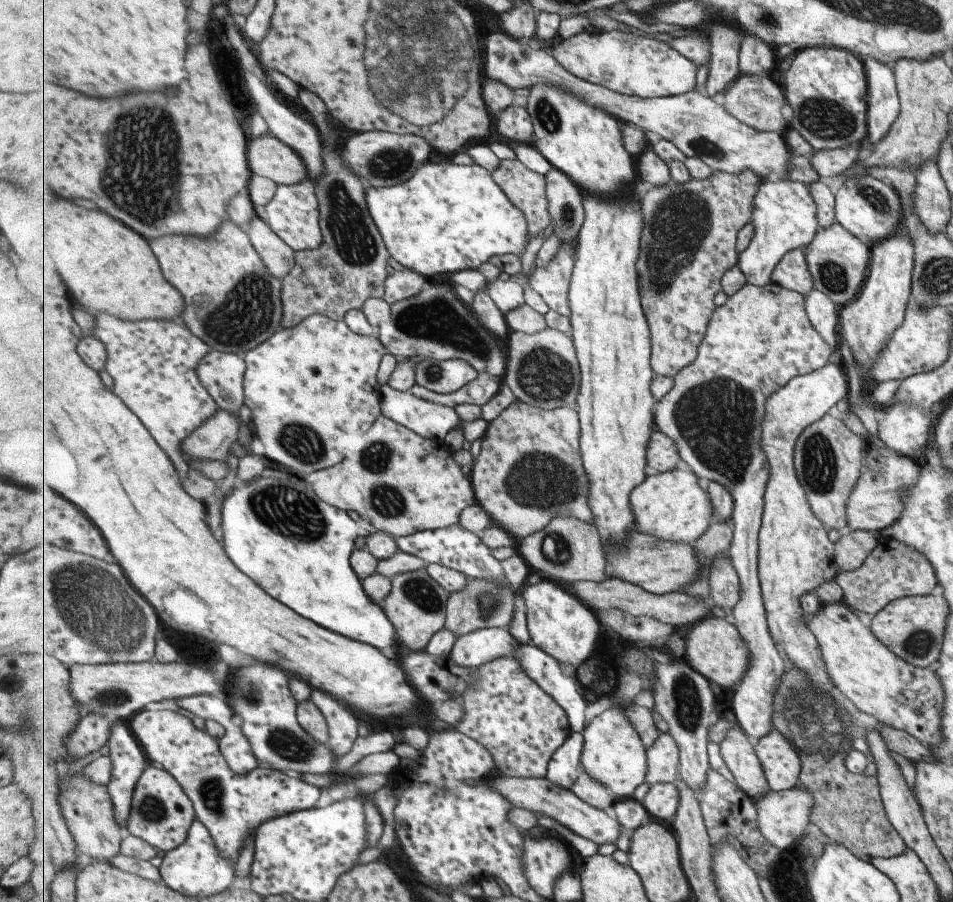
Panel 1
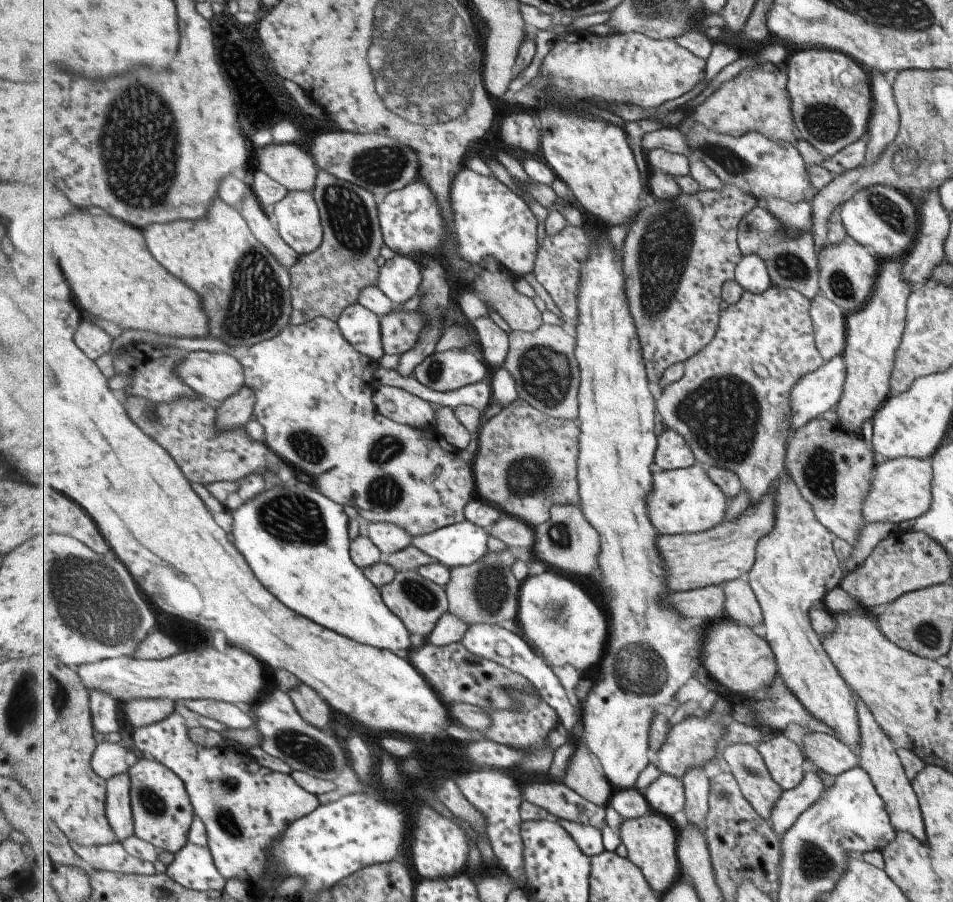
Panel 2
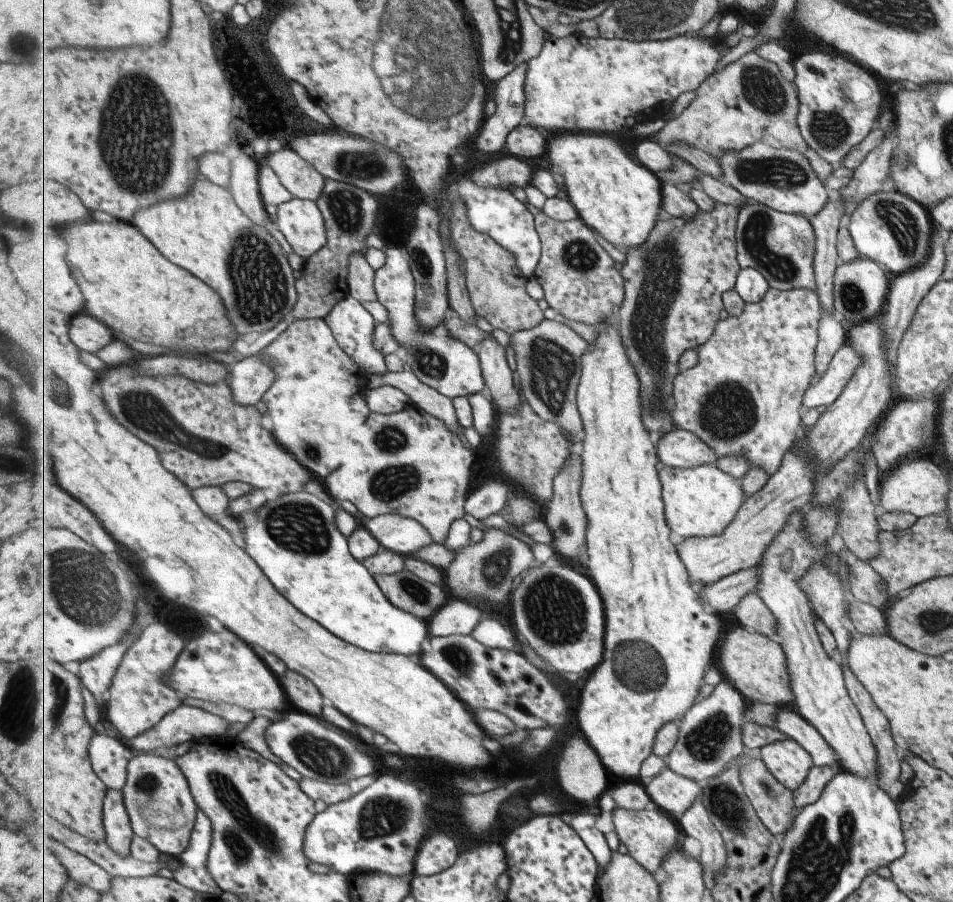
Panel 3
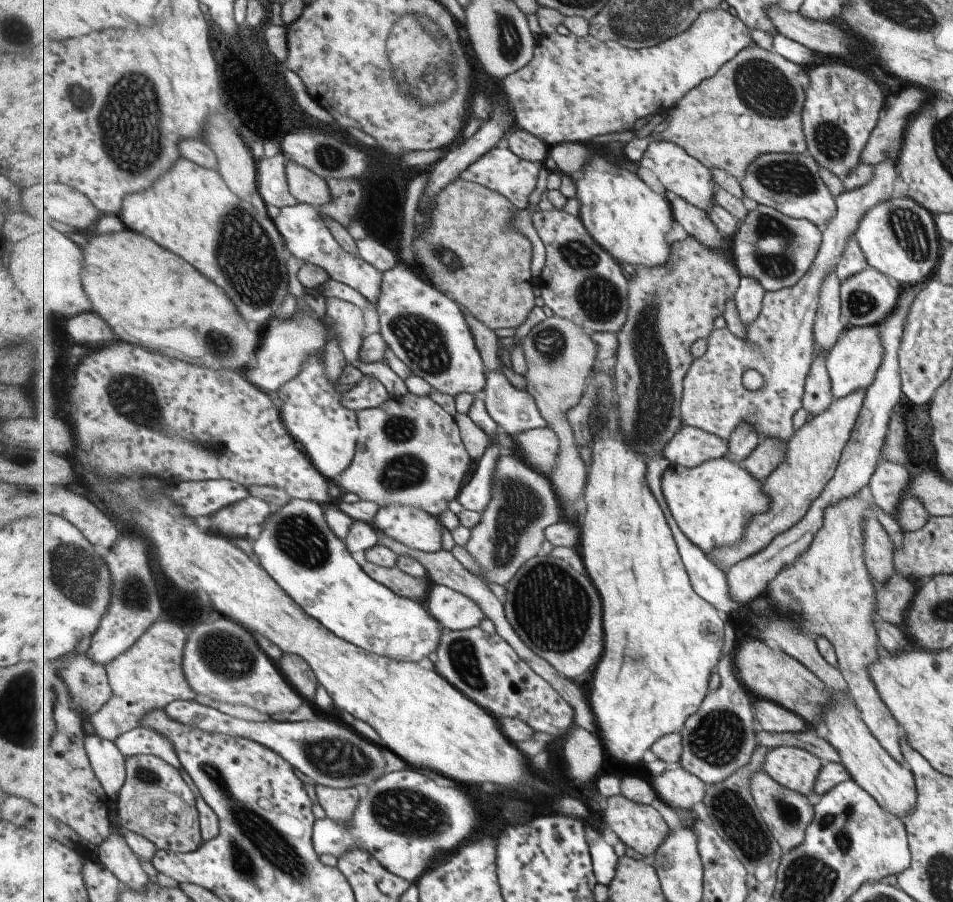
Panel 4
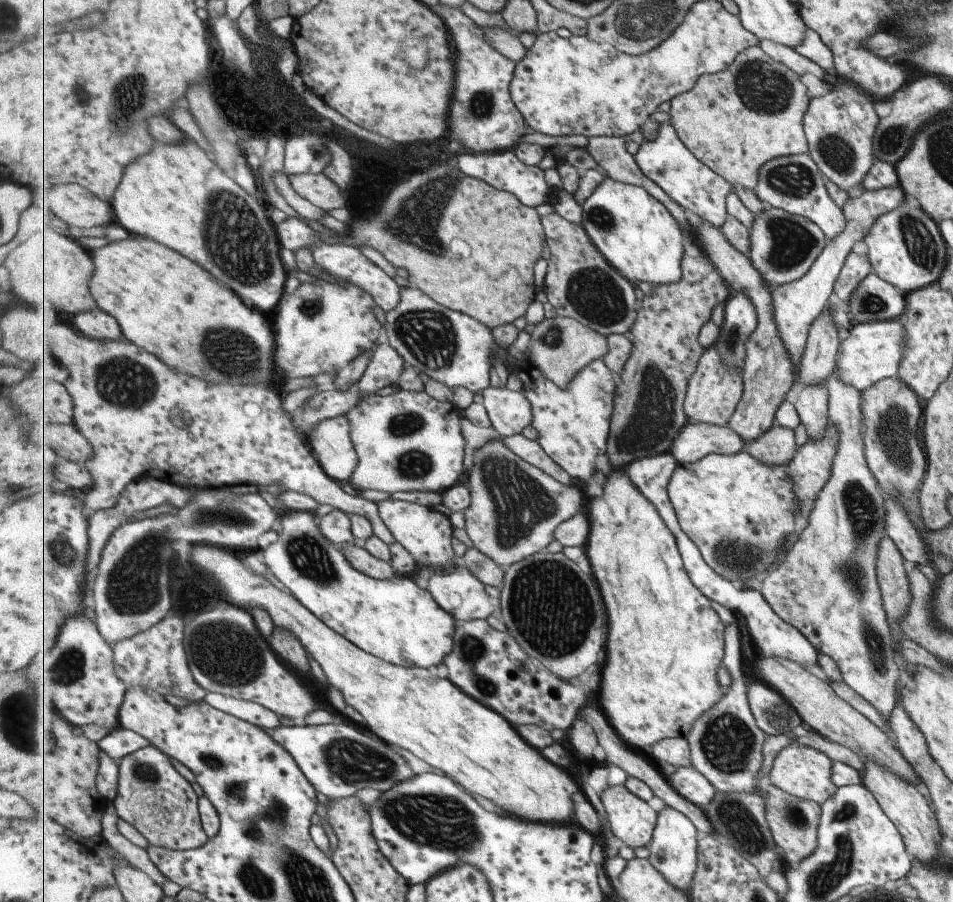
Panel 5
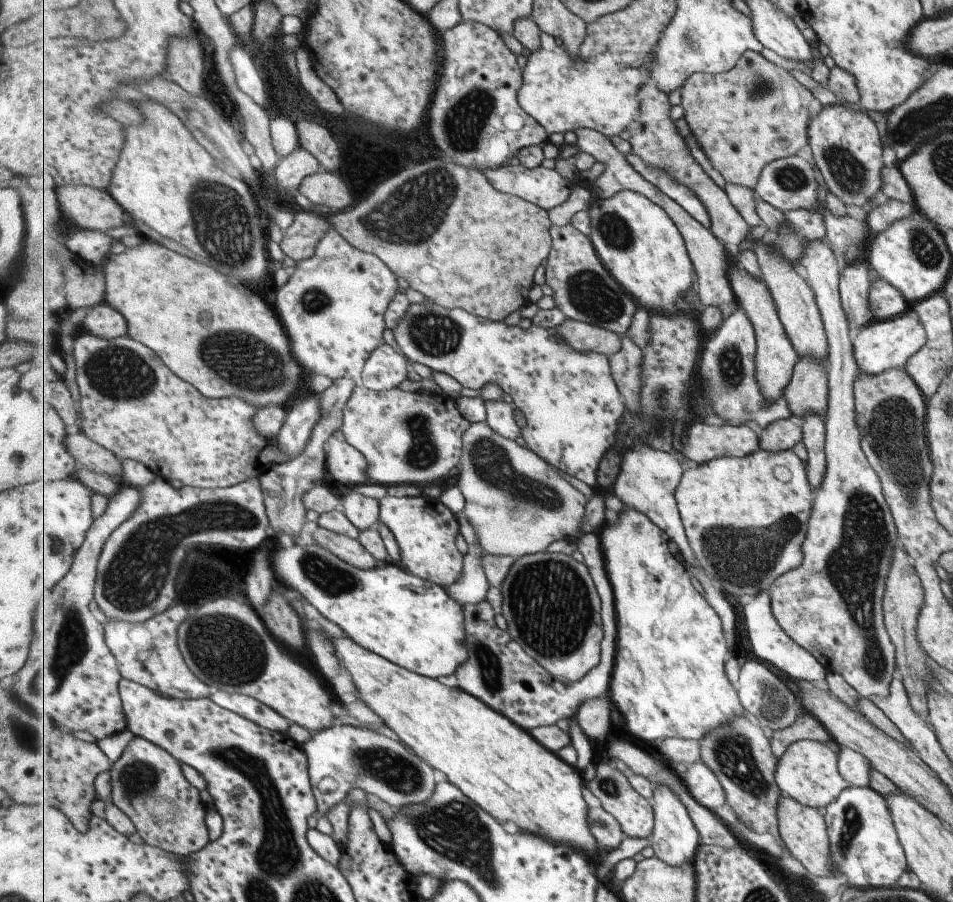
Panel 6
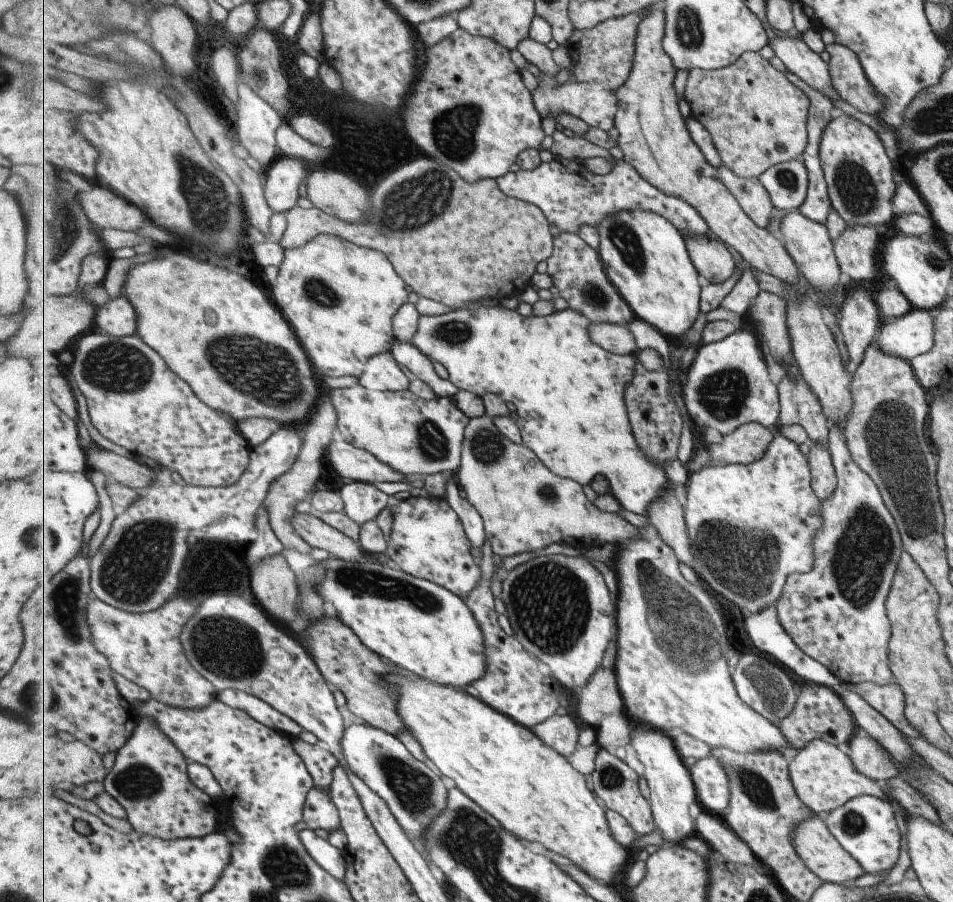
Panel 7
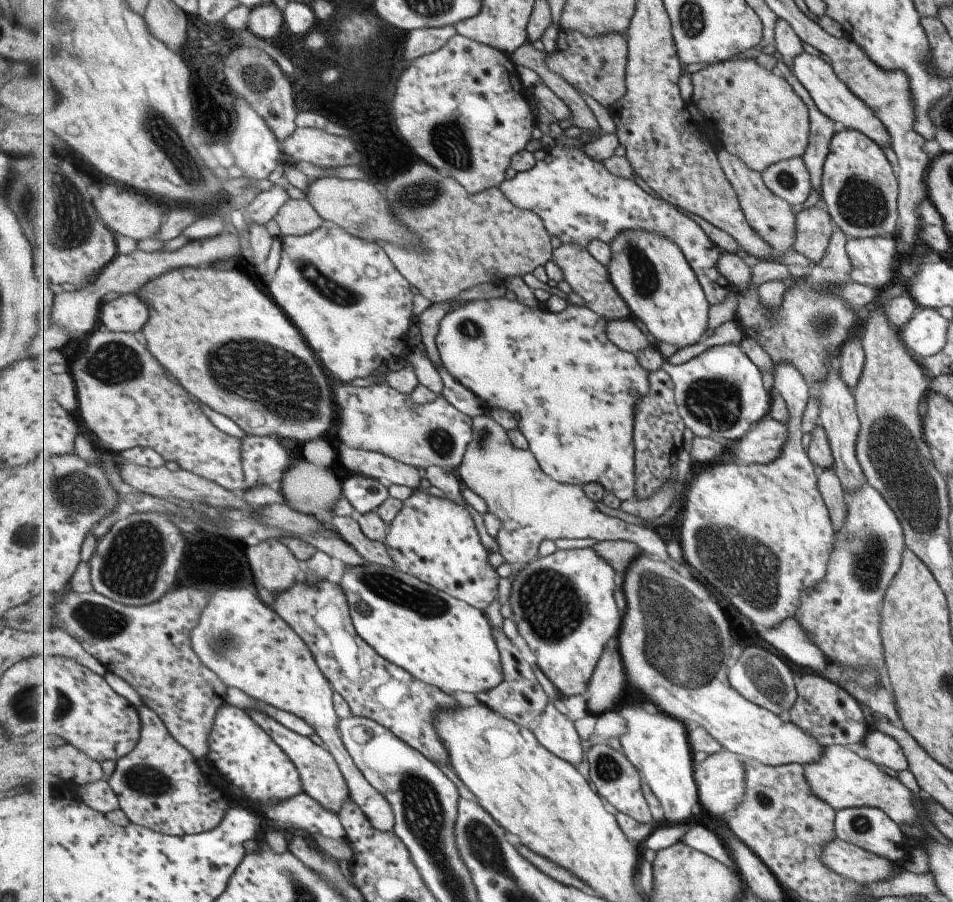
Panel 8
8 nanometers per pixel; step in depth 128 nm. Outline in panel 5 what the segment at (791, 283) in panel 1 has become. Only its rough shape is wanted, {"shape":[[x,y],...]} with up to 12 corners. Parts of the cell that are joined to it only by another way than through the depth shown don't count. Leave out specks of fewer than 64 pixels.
{"shape":[[777,207],[756,216],[751,262],[773,289],[825,248],[816,224]]}

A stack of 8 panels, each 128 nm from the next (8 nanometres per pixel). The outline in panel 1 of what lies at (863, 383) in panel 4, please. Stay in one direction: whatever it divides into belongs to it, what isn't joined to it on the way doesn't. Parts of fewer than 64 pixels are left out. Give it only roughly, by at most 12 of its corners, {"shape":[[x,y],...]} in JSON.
{"shape":[[839,366],[767,400],[760,530],[769,632],[793,668],[835,688],[801,596],[841,566],[796,471],[808,424],[848,392]]}

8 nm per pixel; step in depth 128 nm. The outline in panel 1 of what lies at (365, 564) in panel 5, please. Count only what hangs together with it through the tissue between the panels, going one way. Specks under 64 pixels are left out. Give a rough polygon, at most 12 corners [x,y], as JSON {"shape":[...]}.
{"shape":[[427,569],[397,574],[384,610],[423,652],[446,628],[450,592]]}

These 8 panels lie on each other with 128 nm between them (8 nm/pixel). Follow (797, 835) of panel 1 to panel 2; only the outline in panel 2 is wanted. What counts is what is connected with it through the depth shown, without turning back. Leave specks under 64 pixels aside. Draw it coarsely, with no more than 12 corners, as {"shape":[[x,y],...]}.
{"shape":[[812,768],[771,812],[783,838],[825,788]]}

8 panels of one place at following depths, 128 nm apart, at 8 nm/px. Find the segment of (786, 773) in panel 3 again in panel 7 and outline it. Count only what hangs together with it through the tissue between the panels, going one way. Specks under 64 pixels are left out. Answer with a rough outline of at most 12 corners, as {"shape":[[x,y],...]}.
{"shape":[[809,740],[790,762],[801,802],[826,814],[855,796],[888,800],[845,751]]}

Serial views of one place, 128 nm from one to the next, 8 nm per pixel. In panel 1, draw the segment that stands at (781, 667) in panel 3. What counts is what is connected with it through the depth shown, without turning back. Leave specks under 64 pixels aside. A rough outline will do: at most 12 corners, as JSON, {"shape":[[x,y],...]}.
{"shape":[[707,616],[685,638],[684,659],[735,690],[751,652],[731,617]]}

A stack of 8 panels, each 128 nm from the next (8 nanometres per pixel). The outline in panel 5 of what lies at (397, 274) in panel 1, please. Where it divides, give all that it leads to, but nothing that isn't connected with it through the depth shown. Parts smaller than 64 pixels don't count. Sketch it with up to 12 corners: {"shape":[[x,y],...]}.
{"shape":[[412,284],[383,338],[451,390],[489,388],[499,356],[537,442],[577,484],[609,452],[617,375],[594,360],[563,390],[492,330]]}

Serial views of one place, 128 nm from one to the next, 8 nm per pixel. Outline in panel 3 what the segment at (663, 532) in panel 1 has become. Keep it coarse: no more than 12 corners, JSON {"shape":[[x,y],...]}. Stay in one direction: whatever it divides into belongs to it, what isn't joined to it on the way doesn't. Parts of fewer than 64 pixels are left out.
{"shape":[[716,463],[663,467],[667,524],[677,539],[709,538],[748,499]]}

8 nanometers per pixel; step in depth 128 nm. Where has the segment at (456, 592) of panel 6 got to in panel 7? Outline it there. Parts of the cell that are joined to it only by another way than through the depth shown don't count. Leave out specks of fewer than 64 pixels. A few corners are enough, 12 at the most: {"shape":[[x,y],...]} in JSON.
{"shape":[[451,480],[446,500],[461,518],[465,533],[480,551],[486,527],[481,514]]}

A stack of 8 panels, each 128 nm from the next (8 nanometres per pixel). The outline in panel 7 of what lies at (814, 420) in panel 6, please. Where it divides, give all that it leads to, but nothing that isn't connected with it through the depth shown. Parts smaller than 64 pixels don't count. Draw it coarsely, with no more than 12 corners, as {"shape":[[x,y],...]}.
{"shape":[[809,441],[812,488],[827,499],[835,489],[830,455]]}

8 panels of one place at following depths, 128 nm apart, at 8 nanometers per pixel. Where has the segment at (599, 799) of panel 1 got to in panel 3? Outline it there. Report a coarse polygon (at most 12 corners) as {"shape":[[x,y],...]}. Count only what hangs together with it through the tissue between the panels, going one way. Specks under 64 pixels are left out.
{"shape":[[587,738],[567,742],[558,765],[563,792],[599,800],[608,771]]}

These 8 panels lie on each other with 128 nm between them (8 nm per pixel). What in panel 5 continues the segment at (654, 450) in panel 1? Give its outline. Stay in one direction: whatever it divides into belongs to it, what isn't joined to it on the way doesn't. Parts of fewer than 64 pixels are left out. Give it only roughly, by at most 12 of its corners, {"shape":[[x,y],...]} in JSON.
{"shape":[[689,422],[671,452],[680,464],[736,455],[748,443],[731,426]]}

